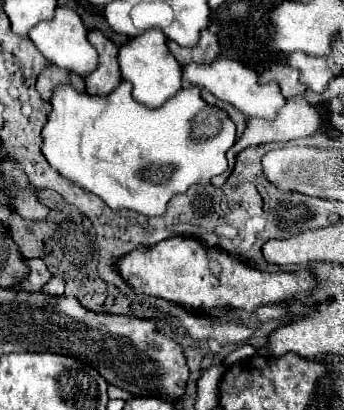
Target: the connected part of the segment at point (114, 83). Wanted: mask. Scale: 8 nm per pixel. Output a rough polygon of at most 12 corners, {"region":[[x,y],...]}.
{"region":[[100,31],[88,39],[100,65],[84,79],[92,97],[112,93],[122,81],[118,47]]}

